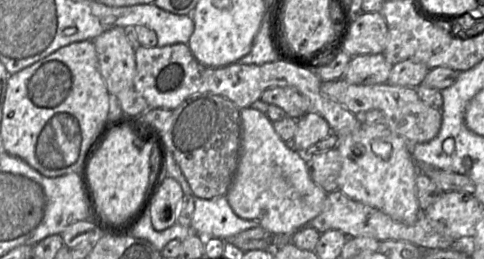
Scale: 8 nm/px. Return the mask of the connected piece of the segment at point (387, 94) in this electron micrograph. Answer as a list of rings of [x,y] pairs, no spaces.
[[[345,80],[322,81],[321,90],[330,99],[340,103],[355,115],[363,115],[369,110],[377,109],[384,113],[386,125],[397,135],[405,138],[409,144],[427,143],[434,139],[441,128],[441,110],[432,108],[423,102],[416,88],[391,85],[356,85]]]

